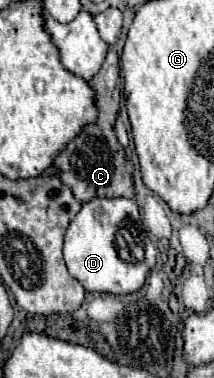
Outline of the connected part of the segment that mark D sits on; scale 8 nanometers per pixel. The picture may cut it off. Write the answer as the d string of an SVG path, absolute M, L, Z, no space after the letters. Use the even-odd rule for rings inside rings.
M93 198L71 220L67 234L65 234L63 258L69 268L69 274L77 278L87 292L99 292L99 294L137 292L143 286L149 270L155 266L157 250L149 238L145 238L143 262L127 264L119 258L115 250L115 236L121 224L127 220L127 216L131 216L131 210L135 210L135 216L137 216L137 204L129 198Z

